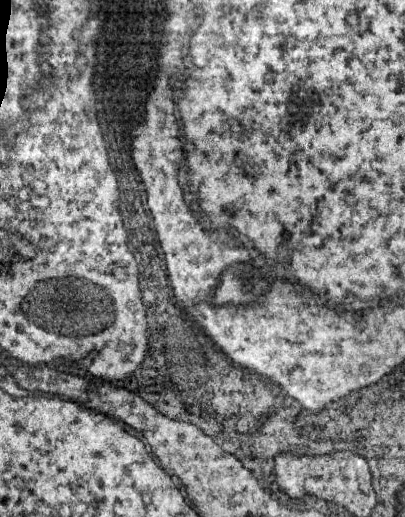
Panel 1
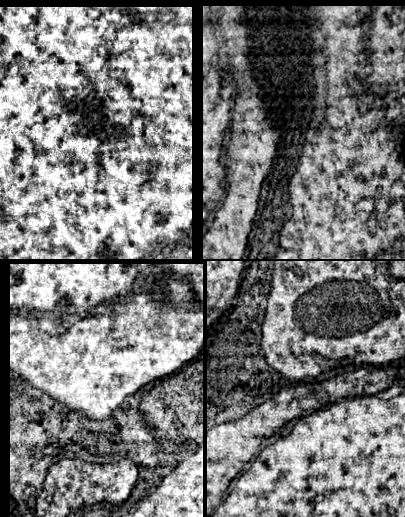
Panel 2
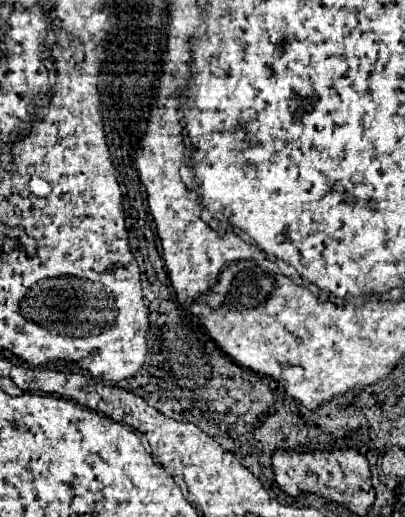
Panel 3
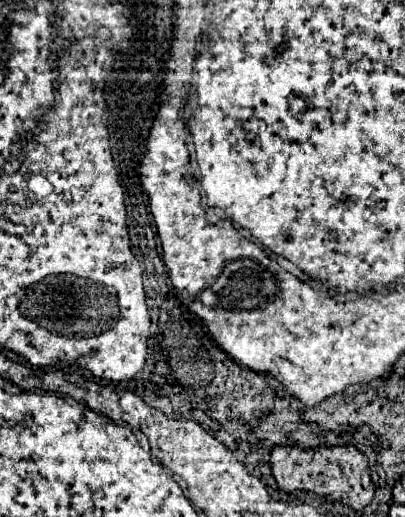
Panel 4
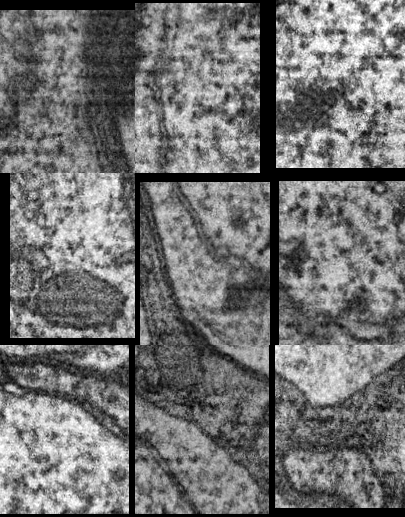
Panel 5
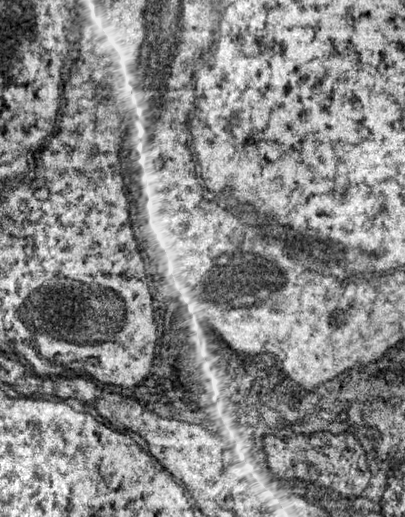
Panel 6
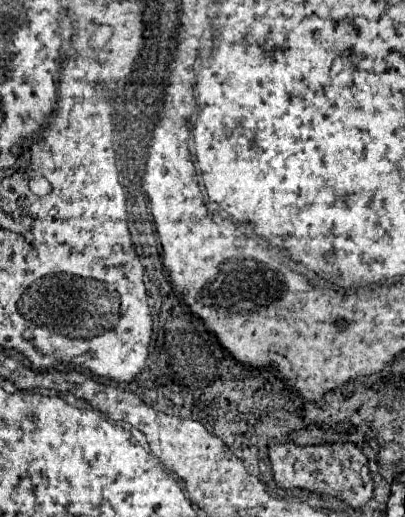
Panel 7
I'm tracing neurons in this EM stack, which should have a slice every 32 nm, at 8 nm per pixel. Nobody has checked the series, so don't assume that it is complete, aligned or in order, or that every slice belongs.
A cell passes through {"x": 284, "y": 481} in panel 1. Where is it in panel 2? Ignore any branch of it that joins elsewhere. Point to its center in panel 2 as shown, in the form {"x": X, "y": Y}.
{"x": 70, "y": 484}

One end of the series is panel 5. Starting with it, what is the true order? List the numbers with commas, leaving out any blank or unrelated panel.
5, 2, 1, 3, 4, 7, 6

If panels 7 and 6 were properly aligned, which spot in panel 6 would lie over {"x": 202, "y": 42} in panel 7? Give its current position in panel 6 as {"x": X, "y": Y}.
{"x": 199, "y": 35}

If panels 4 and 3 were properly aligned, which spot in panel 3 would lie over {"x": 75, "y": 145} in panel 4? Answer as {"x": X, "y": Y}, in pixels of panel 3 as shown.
{"x": 75, "y": 145}

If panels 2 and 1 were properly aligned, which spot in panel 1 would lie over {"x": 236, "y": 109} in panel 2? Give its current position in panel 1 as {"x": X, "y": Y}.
{"x": 168, "y": 104}

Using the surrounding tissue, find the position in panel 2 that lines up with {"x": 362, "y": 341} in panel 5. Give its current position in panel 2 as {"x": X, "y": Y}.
{"x": 60, "y": 338}

